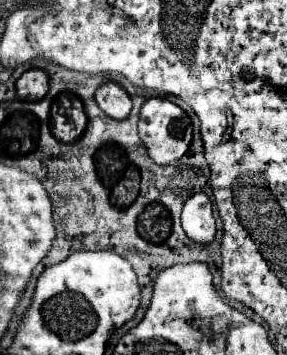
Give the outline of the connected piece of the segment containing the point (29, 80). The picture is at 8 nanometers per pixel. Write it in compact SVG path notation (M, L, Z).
M31 68L17 80L17 94L23 100L41 100L47 94L49 76L45 70Z

